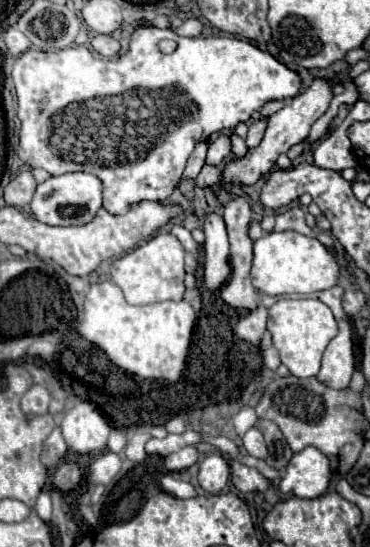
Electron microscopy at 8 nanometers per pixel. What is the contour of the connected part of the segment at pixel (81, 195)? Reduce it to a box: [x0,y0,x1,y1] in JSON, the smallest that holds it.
[30,173,102,225]

